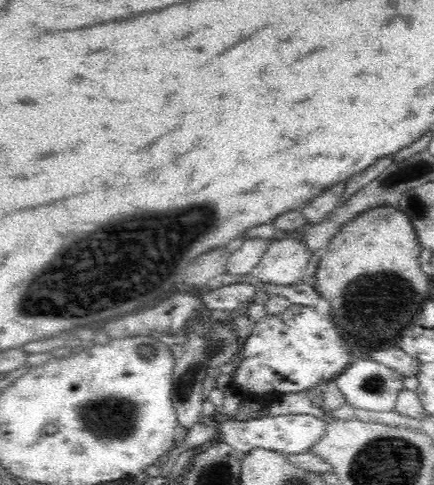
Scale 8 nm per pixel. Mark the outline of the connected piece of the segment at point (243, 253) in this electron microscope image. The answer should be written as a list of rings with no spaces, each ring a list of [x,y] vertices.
[[[251,238],[238,242],[229,251],[227,272],[236,276],[250,275],[256,264],[262,261],[269,244],[270,240],[264,238]]]

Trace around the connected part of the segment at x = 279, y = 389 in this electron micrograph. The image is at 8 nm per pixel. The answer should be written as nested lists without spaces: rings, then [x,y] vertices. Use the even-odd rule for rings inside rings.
[[[292,304],[282,314],[266,314],[262,320],[256,322],[251,334],[243,340],[242,350],[234,356],[234,361],[239,362],[239,367],[236,372],[230,372],[234,382],[232,388],[246,388],[252,398],[261,400],[275,400],[287,392],[304,392],[312,384],[334,380],[351,364],[350,358],[356,351],[358,349],[342,337],[331,317],[320,316],[312,306]]]

